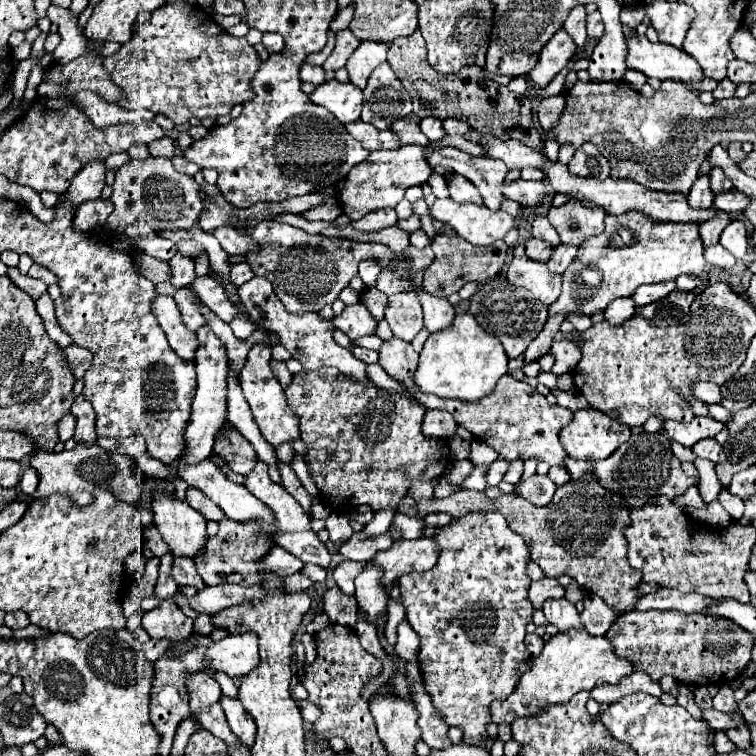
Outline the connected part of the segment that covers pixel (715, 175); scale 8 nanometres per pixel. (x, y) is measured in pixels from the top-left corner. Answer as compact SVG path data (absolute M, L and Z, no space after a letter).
M713 168L711 172L709 172L709 178L711 178L711 190L715 192L715 194L719 194L719 192L729 192L731 190L731 180L721 172L721 168Z

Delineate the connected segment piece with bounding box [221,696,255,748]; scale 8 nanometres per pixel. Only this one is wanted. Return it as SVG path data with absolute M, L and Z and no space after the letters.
M221 696L221 706L225 710L225 716L227 716L227 722L229 722L229 728L233 730L233 734L247 748L251 748L253 740L255 740L255 724L253 724L253 718L249 716L249 712L245 712L245 708L241 708L239 700L227 698L227 696Z

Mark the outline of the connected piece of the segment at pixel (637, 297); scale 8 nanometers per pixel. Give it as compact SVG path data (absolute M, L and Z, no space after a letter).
M665 282L665 284L649 284L649 286L643 286L641 290L637 290L633 294L633 300L637 306L645 306L649 302L655 302L659 298L665 298L671 290L675 288L675 282Z

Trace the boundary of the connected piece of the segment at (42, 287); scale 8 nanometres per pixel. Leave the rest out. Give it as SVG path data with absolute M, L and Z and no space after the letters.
M9 268L7 276L9 276L21 290L25 290L33 300L37 300L37 296L41 296L41 294L47 292L47 284L45 284L45 282L35 280L35 278L31 278L31 276L25 276L25 274L21 274L17 268Z

